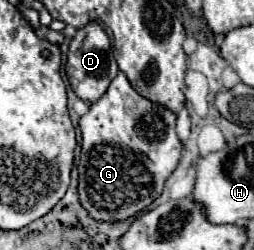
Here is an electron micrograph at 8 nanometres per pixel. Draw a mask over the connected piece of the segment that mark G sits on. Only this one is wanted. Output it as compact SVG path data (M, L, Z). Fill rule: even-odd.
M119 72L107 92L81 116L83 132L79 158L79 202L93 220L123 222L147 210L161 196L165 180L177 168L181 142L175 134L177 116L167 108L145 100Z

